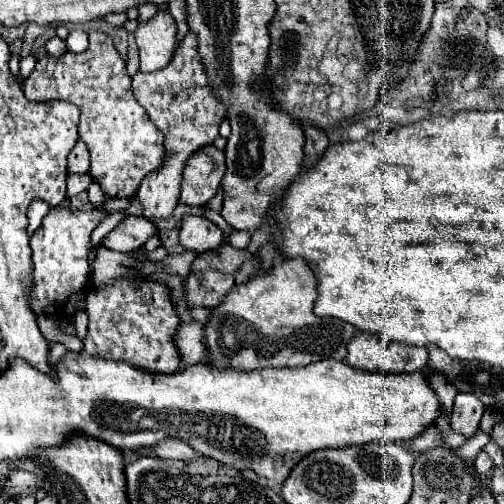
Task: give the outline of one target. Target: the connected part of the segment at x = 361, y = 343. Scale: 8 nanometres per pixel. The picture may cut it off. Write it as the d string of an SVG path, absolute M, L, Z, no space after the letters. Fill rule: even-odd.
M360 332L348 344L346 362L366 372L412 373L424 369L428 353L424 347L414 345L384 346L377 336Z

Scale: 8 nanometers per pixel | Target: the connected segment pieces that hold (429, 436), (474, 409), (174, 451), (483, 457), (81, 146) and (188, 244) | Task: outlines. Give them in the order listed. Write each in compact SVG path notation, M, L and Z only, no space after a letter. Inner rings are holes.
M430 426L426 432L422 432L422 436L418 436L414 442L410 442L410 450L412 452L426 452L430 448L442 448L442 442L440 442L440 430L436 426Z
M458 392L450 414L450 426L454 432L472 438L478 430L482 414L484 414L484 404L478 400L478 396Z
M166 438L162 440L162 444L156 444L154 448L150 448L150 452L158 458L174 458L174 460L194 460L196 452L182 440L176 438Z
M482 450L482 452L476 456L476 460L474 460L474 470L476 470L480 476L486 476L492 468L494 468L492 458Z
M76 142L68 156L68 172L70 174L86 174L90 168L90 152L84 142Z
M186 216L182 220L182 230L178 238L186 250L192 250L196 254L218 250L224 244L222 230L202 216Z

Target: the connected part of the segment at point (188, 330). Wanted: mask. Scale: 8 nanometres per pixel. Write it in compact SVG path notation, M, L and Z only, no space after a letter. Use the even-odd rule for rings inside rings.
M200 322L178 326L178 332L174 334L174 346L180 350L180 360L186 366L198 364L206 356L204 326Z

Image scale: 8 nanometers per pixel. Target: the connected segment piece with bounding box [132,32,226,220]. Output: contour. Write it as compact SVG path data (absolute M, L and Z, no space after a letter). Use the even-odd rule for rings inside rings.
M190 32L180 48L176 50L172 62L158 70L142 74L138 72L132 78L132 90L138 102L146 108L150 114L150 120L160 128L164 134L164 146L166 146L166 158L162 168L156 172L150 172L146 180L142 180L136 200L142 204L142 216L148 220L164 220L172 214L174 206L180 198L180 182L182 182L182 168L190 154L194 154L198 148L212 144L218 138L218 126L220 120L226 118L226 108L220 104L220 100L214 98L212 88L208 86L204 66L196 52L196 36Z

